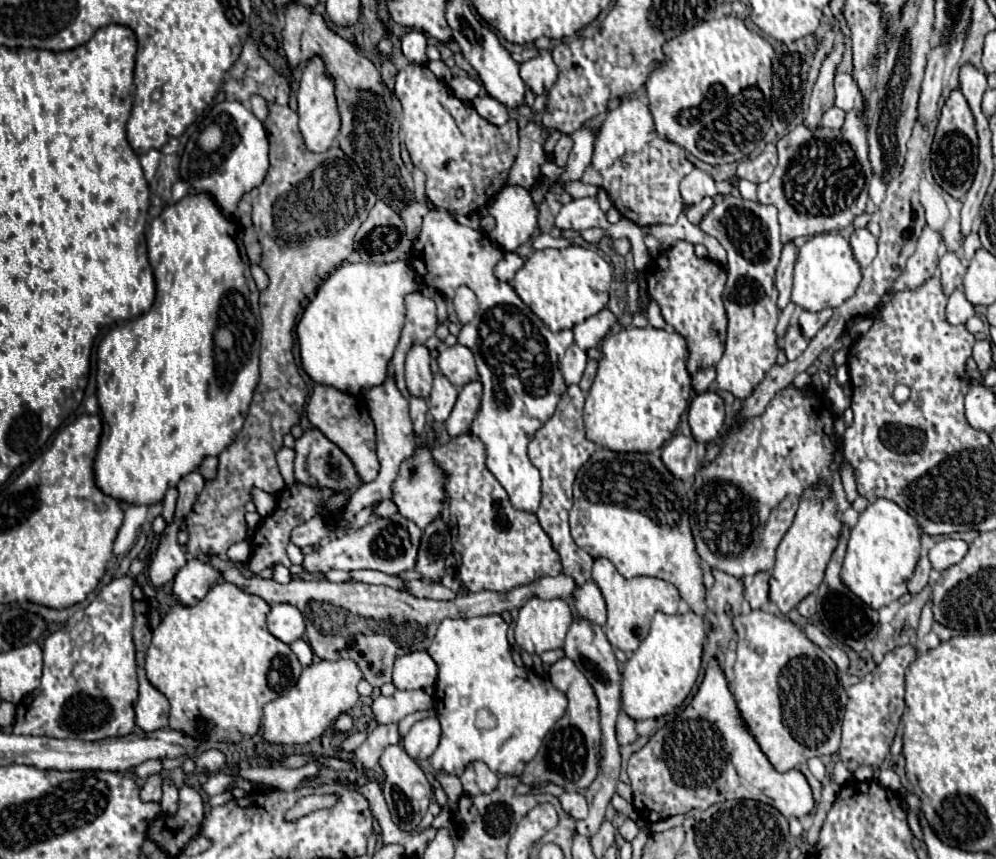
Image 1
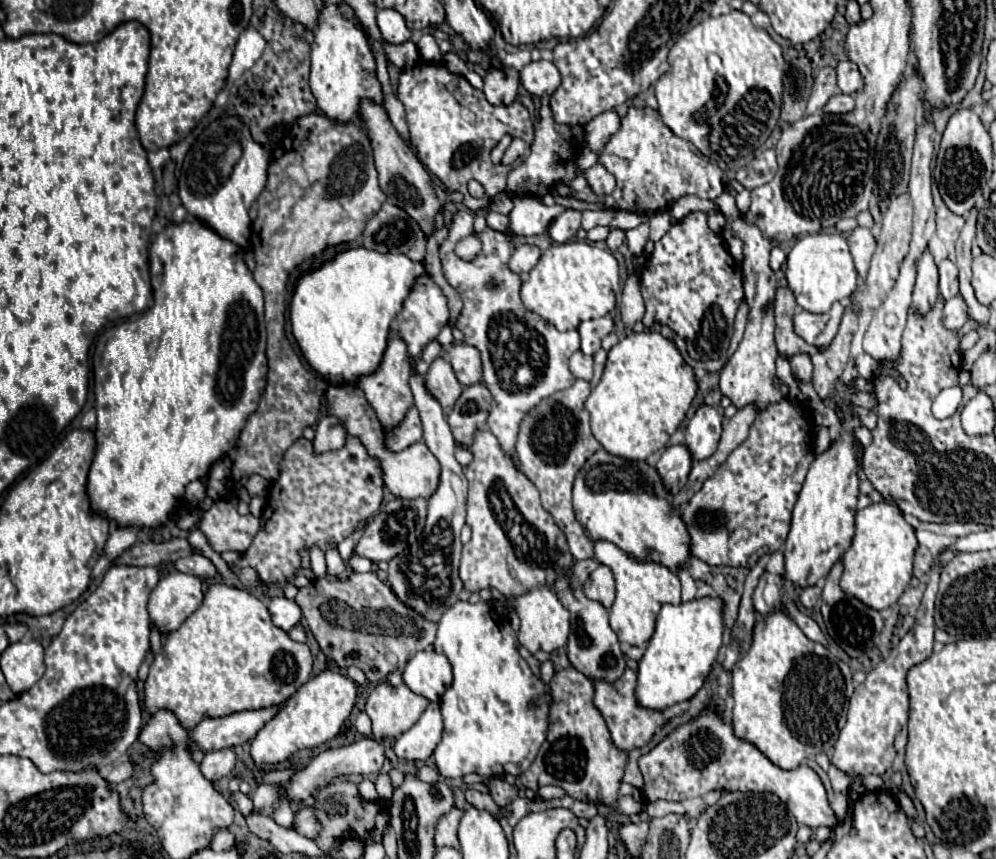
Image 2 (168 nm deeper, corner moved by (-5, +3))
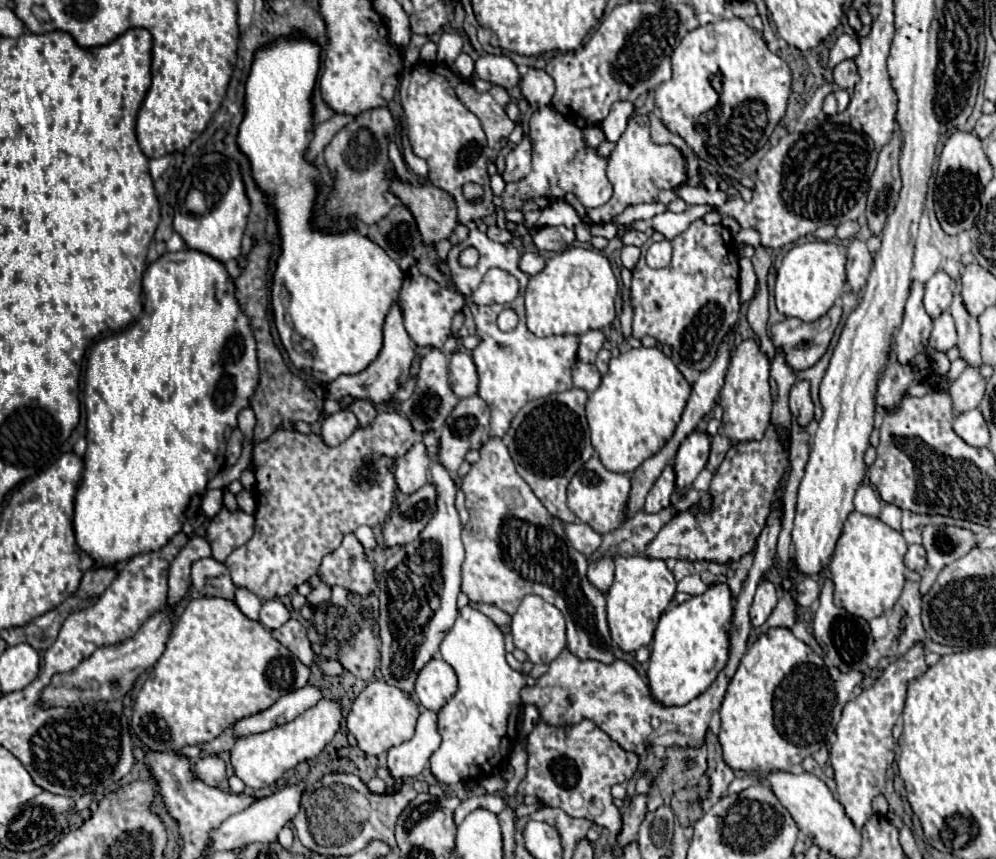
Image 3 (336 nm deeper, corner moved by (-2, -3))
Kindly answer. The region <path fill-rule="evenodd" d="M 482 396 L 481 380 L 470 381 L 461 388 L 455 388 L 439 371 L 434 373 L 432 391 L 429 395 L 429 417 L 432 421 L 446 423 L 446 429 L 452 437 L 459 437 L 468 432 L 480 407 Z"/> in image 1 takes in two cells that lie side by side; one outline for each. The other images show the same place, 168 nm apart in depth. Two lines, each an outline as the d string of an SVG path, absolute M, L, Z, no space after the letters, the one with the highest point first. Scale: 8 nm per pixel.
M439 371L434 373L432 391L429 395L429 417L432 421L446 423L458 399L458 388Z
M481 380L470 381L458 388L458 399L449 420L446 422L446 429L451 438L468 432L480 407L481 396Z

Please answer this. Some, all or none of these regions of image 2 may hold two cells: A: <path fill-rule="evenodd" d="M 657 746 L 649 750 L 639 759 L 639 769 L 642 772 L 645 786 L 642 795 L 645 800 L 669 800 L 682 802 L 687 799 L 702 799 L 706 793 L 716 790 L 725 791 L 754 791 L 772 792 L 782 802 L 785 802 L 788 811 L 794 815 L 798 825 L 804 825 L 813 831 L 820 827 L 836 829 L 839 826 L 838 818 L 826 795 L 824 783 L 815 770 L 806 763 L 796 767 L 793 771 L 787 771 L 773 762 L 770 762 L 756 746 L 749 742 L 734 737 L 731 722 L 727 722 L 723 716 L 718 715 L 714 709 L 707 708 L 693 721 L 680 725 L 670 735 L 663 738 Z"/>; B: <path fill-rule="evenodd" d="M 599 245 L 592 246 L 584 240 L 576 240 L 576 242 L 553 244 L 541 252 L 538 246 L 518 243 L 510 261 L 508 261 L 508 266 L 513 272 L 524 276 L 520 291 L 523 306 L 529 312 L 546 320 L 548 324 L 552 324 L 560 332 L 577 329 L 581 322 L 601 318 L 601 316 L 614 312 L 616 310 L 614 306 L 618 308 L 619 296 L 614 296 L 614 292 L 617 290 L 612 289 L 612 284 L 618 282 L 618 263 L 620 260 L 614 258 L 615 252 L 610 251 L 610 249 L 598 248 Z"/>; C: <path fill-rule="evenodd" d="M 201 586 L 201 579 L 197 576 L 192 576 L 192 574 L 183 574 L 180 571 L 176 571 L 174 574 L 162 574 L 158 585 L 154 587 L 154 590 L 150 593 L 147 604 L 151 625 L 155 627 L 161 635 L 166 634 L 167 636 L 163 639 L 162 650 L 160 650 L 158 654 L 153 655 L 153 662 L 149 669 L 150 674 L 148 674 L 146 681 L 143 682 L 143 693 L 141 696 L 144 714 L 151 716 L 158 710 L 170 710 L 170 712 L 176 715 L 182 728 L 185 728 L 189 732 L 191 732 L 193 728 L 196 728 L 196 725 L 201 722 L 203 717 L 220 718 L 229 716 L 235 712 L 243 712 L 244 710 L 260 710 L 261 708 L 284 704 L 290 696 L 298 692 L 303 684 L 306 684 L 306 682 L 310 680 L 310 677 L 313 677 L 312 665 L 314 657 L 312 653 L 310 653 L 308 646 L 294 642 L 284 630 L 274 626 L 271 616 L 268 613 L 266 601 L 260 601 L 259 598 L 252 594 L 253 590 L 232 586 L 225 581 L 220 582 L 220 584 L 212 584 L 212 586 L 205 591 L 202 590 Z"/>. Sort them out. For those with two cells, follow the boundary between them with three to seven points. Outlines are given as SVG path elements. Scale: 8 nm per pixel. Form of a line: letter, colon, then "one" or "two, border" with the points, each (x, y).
A: one
B: two, border (542, 252), (534, 265), (525, 277)
C: two, border (204, 591), (203, 598), (197, 608), (174, 631), (167, 635)

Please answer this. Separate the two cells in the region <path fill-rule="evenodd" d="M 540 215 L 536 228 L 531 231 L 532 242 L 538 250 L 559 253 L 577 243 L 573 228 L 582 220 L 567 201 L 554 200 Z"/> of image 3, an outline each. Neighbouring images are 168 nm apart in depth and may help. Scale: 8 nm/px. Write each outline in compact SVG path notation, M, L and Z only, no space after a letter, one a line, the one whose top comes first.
M564 199L554 200L552 205L542 209L540 215L536 223L538 228L562 225L573 229L582 223L579 214Z
M562 225L536 227L531 231L531 235L534 246L541 251L559 253L577 243L574 229Z

